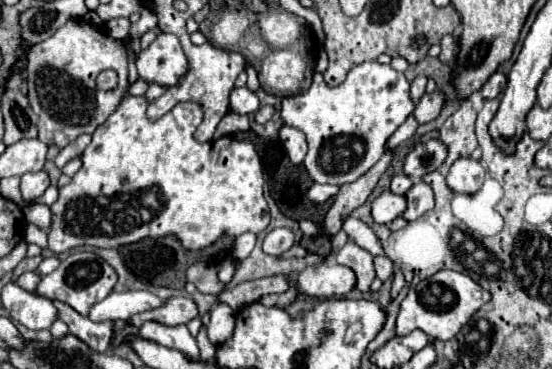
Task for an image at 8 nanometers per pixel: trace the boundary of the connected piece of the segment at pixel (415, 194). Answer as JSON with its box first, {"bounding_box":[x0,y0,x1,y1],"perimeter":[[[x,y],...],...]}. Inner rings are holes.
{"bounding_box":[403,182,435,220],"perimeter":[[[417,182],[405,196],[407,196],[407,210],[403,212],[405,220],[417,220],[435,206],[433,188],[425,182]]]}

